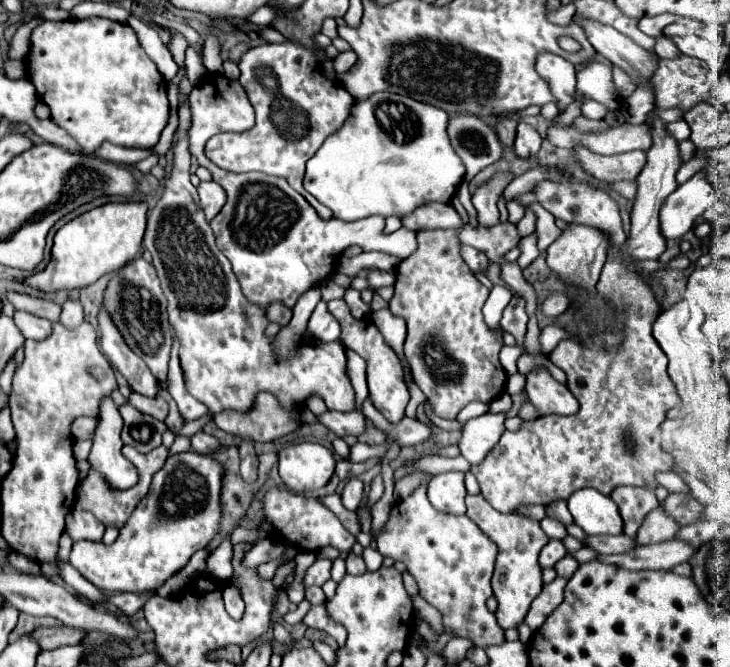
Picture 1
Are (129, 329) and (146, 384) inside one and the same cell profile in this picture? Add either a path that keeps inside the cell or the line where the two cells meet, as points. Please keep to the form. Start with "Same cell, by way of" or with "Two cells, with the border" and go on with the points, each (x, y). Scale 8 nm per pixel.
Two cells, with the border (102, 309), (106, 310), (110, 317), (113, 318), (114, 325), (119, 329), (126, 345), (144, 361), (150, 368), (152, 375), (160, 382)

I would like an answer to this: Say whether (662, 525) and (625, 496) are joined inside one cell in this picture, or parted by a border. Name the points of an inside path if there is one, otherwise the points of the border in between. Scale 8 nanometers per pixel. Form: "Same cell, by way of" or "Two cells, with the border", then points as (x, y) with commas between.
Two cells, with the border (635, 537), (637, 535), (637, 532), (639, 532), (639, 528), (643, 525), (644, 519), (654, 509), (657, 509), (657, 506), (660, 505)

